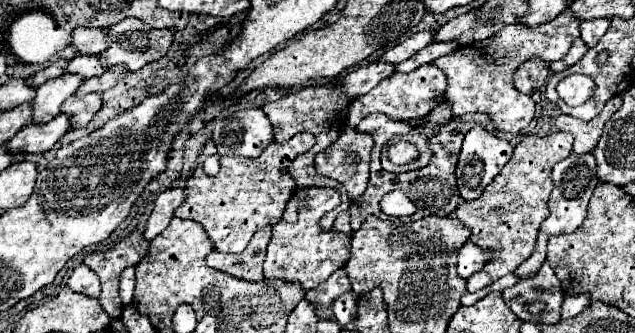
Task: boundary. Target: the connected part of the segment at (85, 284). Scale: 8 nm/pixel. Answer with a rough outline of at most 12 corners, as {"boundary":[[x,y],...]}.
{"boundary":[[79,264],[69,276],[67,286],[73,292],[99,296],[97,274]]}

